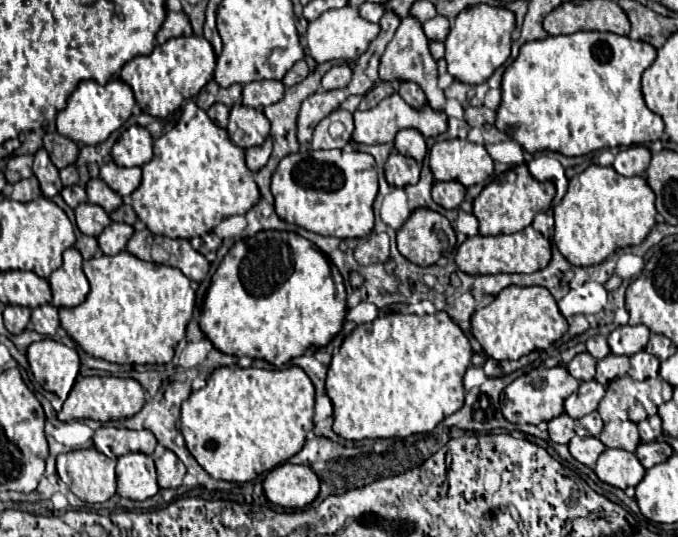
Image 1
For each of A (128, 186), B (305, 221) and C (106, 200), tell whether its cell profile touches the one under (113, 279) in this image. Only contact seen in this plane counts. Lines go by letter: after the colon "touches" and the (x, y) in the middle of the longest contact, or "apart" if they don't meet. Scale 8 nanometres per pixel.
A: apart
B: apart
C: apart

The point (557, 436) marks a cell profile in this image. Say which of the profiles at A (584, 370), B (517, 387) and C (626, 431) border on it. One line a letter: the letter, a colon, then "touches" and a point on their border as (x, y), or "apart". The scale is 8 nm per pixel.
A: apart
B: touches (555, 417)
C: apart

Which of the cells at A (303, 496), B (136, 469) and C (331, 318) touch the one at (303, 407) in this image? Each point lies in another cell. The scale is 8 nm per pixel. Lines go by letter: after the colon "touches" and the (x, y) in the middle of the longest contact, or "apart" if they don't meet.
A: touches (276, 466)
B: apart
C: touches (276, 367)

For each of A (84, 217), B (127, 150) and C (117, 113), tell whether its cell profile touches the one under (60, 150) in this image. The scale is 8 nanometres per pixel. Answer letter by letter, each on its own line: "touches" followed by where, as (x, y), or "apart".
A: apart
B: apart
C: touches (69, 138)

